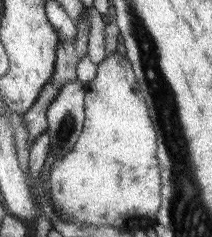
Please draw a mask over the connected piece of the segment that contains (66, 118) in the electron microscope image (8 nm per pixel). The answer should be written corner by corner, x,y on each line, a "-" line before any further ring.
68,82
47,111
50,160
67,155
76,145
85,123
86,84

